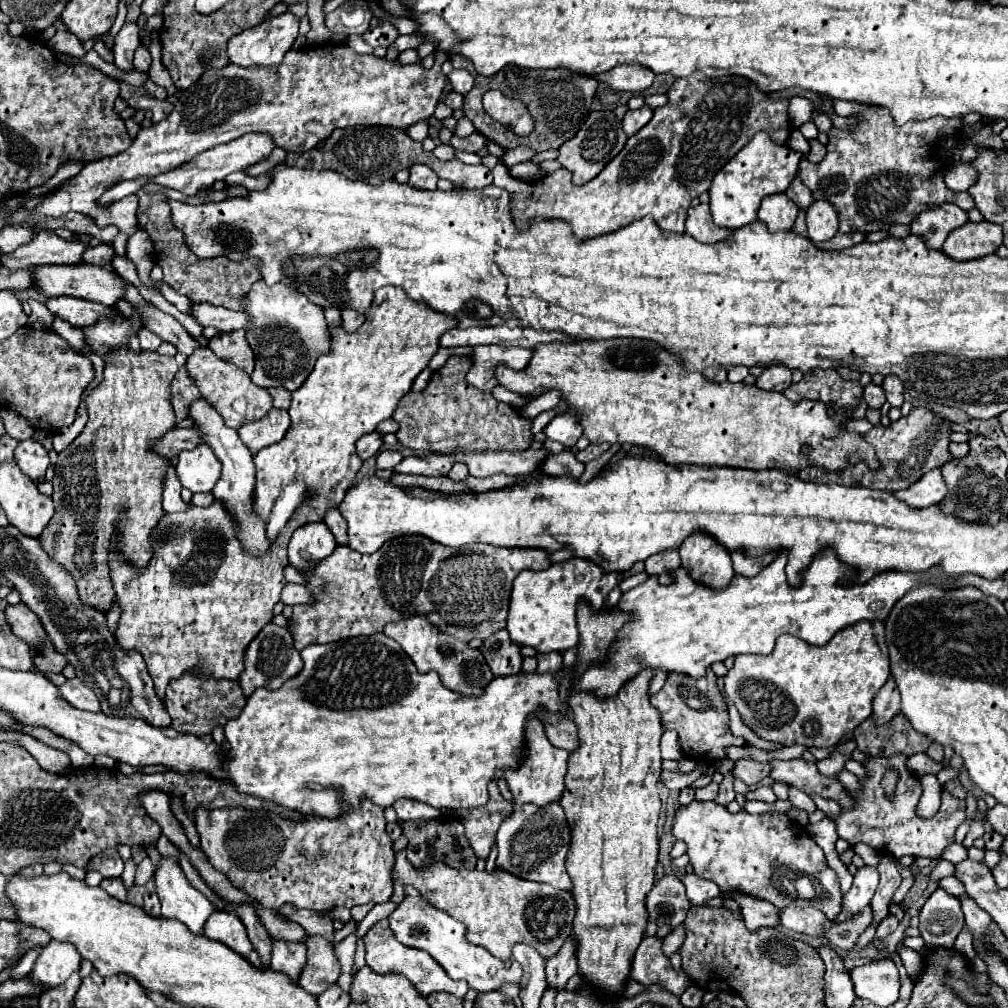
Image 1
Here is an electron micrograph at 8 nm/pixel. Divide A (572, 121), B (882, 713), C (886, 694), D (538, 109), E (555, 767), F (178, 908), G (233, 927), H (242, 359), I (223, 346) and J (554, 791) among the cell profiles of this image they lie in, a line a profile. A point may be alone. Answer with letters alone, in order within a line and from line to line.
A D
B C
E J
F
G
H I

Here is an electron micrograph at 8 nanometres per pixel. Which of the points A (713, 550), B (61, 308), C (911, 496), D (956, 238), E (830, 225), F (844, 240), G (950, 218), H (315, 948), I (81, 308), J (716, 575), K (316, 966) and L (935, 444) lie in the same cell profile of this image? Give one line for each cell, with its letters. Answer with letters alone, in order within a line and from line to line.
A J
B I
C
D
E
F
G
H K
L

